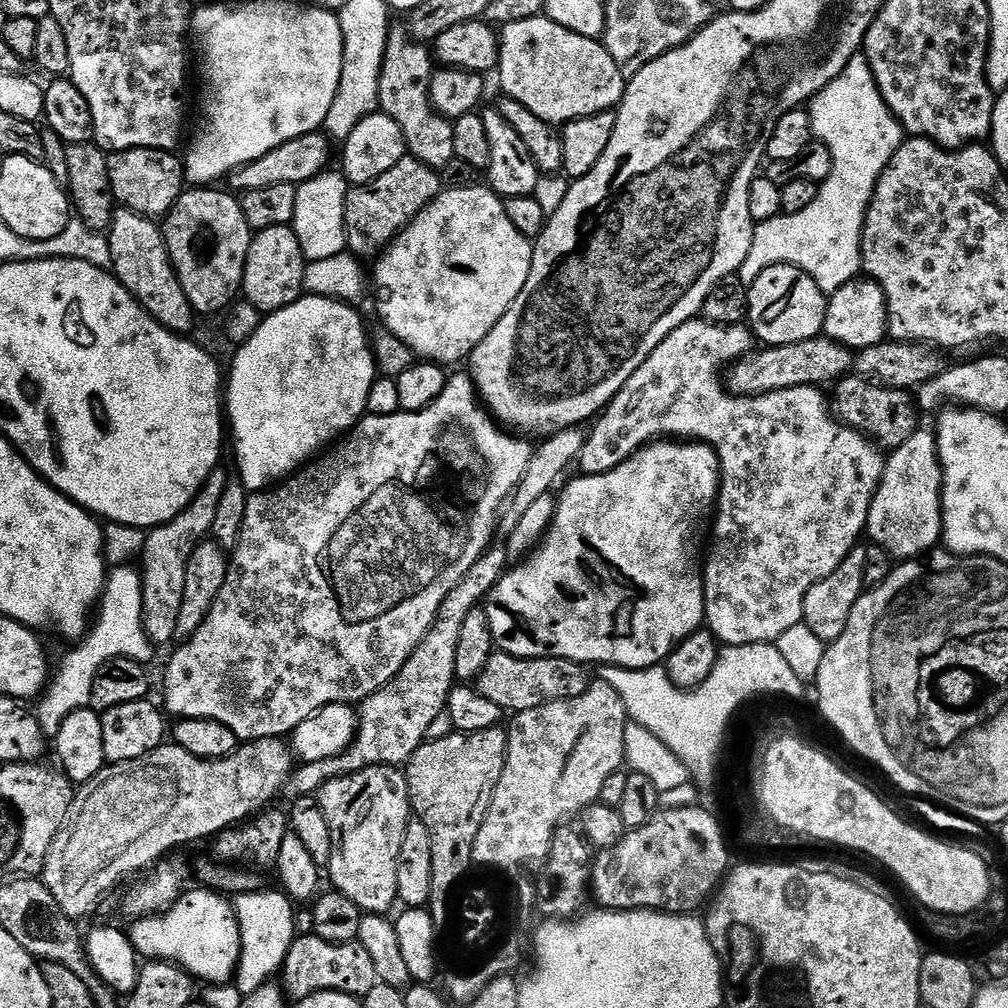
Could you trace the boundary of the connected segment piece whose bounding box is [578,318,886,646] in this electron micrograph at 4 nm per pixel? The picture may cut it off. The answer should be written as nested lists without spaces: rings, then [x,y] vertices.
[[[697,318],[695,320],[687,320],[682,326],[678,326],[678,330],[674,330],[666,339],[663,340],[660,345],[653,350],[652,353],[646,358],[646,362],[642,362],[642,366],[638,366],[638,370],[634,370],[632,377],[625,382],[622,386],[622,390],[613,400],[608,402],[607,408],[603,412],[599,413],[598,419],[591,425],[591,430],[587,433],[586,439],[584,441],[584,448],[581,450],[578,457],[578,467],[581,473],[598,476],[601,472],[609,472],[611,468],[617,468],[623,460],[630,459],[633,454],[639,450],[643,445],[653,443],[661,438],[683,438],[688,442],[699,442],[701,444],[709,444],[710,447],[716,450],[716,457],[720,460],[720,494],[716,497],[716,502],[714,505],[714,516],[716,512],[716,521],[712,524],[712,544],[713,548],[708,552],[708,561],[702,564],[702,579],[704,582],[704,618],[706,621],[707,631],[711,632],[713,637],[721,645],[724,646],[742,646],[743,644],[770,644],[779,638],[782,634],[786,634],[786,630],[790,630],[790,626],[798,626],[804,619],[804,598],[806,594],[811,590],[812,587],[820,580],[824,580],[830,574],[834,574],[834,570],[838,570],[838,566],[843,560],[846,559],[848,553],[853,551],[857,547],[856,539],[859,536],[863,537],[865,535],[866,529],[868,527],[868,511],[870,510],[870,502],[874,498],[874,494],[878,486],[880,485],[880,480],[884,476],[884,466],[886,463],[886,456],[883,451],[873,441],[869,440],[868,437],[863,436],[860,432],[855,432],[852,428],[845,428],[839,420],[835,419],[830,411],[829,401],[824,400],[824,396],[819,387],[816,386],[794,386],[793,388],[787,388],[786,390],[774,390],[773,392],[766,392],[761,396],[734,396],[727,388],[724,387],[722,383],[722,373],[725,371],[727,365],[731,364],[734,360],[739,360],[741,356],[747,356],[749,352],[753,351],[754,348],[754,337],[752,335],[752,329],[748,327],[747,323],[741,322],[739,324],[712,324],[708,320],[703,318]]]

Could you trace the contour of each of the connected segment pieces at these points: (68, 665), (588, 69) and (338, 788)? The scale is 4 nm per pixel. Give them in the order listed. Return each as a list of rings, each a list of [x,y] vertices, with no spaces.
[[[132,566],[113,567],[107,573],[98,601],[98,611],[86,635],[73,647],[77,647],[73,652],[65,654],[60,669],[57,672],[55,669],[51,673],[39,697],[40,705],[34,709],[36,721],[39,722],[45,737],[55,738],[62,722],[66,722],[70,714],[74,714],[80,708],[88,707],[90,682],[94,682],[94,674],[98,674],[98,666],[102,666],[102,662],[110,662],[114,658],[123,656],[127,660],[141,662],[148,662],[151,658],[154,645],[144,633],[141,618],[142,584],[139,571]]]
[[[541,14],[534,18],[526,18],[522,22],[505,24],[499,29],[500,88],[505,97],[516,99],[530,110],[538,119],[553,126],[563,126],[573,122],[583,122],[593,116],[607,113],[619,105],[624,97],[626,76],[621,65],[604,48],[600,40],[591,40],[582,34],[574,34],[574,30],[566,30],[566,26],[558,26],[558,22],[549,20]]]
[[[396,766],[363,768],[348,776],[338,776],[326,780],[321,785],[318,799],[320,809],[330,826],[332,835],[332,857],[326,865],[326,876],[332,879],[331,887],[350,898],[364,914],[384,914],[392,903],[397,903],[395,862],[399,848],[410,823],[408,803],[408,784],[404,781],[403,771]]]

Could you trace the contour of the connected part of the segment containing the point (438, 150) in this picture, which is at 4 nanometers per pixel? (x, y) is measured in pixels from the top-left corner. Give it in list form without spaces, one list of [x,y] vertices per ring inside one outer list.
[[[393,27],[388,33],[388,45],[386,54],[382,62],[382,74],[380,75],[380,108],[385,116],[394,118],[404,135],[405,149],[414,157],[420,160],[426,166],[437,170],[446,166],[446,162],[454,159],[456,151],[454,150],[454,130],[453,121],[445,116],[440,116],[433,110],[428,103],[428,83],[432,81],[434,71],[434,56],[431,51],[428,52],[419,39],[413,38],[403,27]]]

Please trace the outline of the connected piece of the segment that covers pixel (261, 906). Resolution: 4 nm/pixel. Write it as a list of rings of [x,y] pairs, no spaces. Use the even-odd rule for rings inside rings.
[[[261,890],[259,892],[242,892],[235,897],[234,911],[236,921],[240,927],[240,965],[236,968],[234,977],[234,987],[241,996],[250,995],[254,990],[258,990],[262,985],[269,983],[273,979],[272,975],[279,973],[284,966],[284,959],[290,950],[292,941],[298,935],[296,929],[296,912],[293,901],[285,896],[283,891],[268,892]]]

